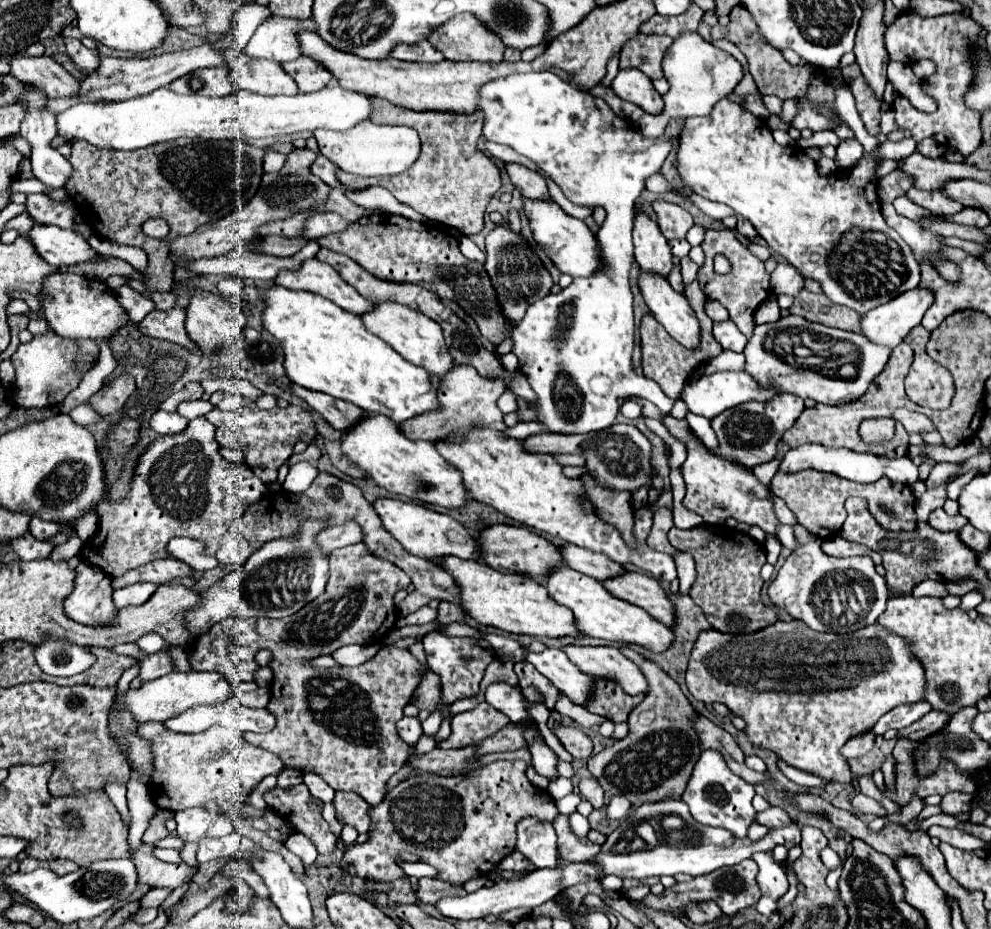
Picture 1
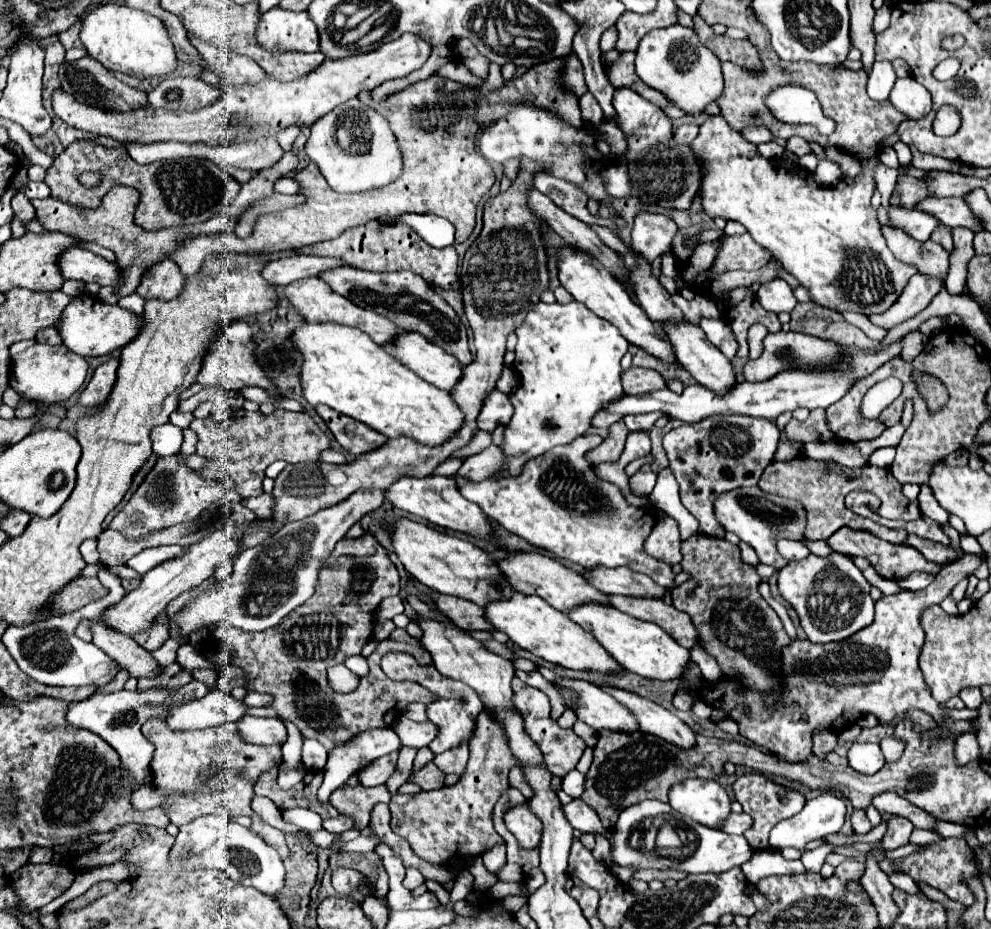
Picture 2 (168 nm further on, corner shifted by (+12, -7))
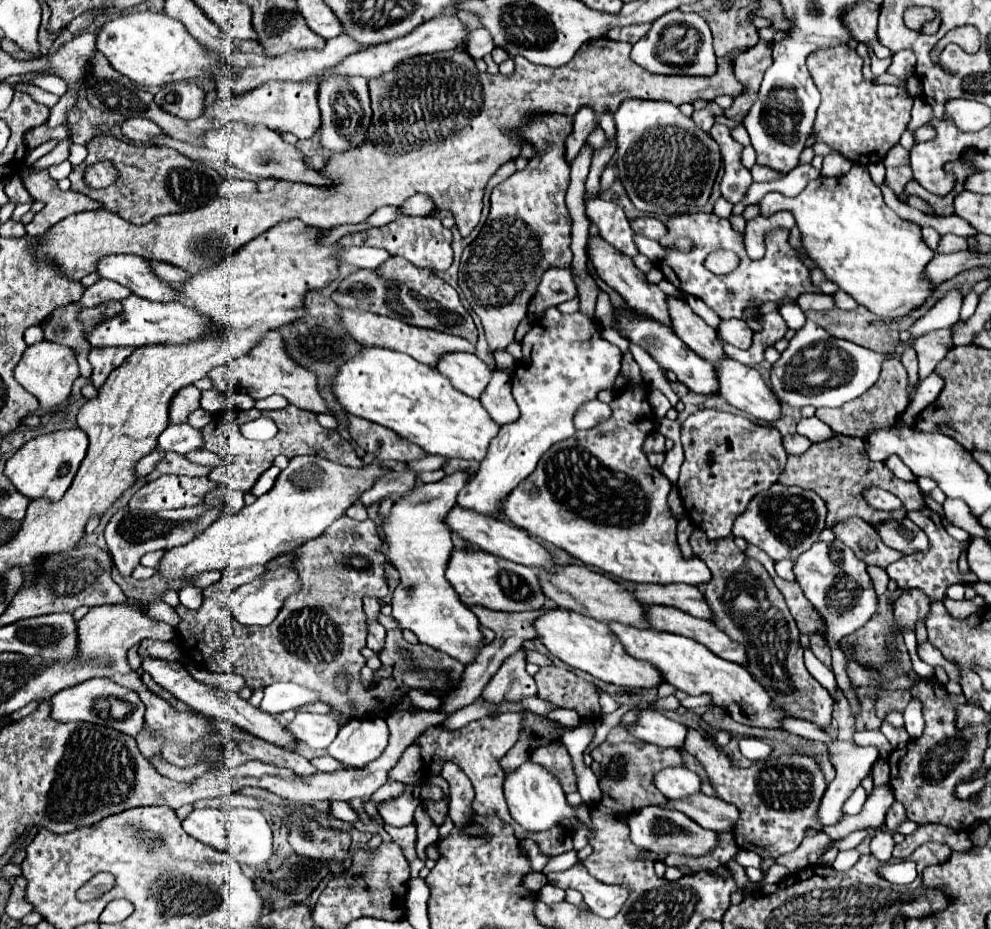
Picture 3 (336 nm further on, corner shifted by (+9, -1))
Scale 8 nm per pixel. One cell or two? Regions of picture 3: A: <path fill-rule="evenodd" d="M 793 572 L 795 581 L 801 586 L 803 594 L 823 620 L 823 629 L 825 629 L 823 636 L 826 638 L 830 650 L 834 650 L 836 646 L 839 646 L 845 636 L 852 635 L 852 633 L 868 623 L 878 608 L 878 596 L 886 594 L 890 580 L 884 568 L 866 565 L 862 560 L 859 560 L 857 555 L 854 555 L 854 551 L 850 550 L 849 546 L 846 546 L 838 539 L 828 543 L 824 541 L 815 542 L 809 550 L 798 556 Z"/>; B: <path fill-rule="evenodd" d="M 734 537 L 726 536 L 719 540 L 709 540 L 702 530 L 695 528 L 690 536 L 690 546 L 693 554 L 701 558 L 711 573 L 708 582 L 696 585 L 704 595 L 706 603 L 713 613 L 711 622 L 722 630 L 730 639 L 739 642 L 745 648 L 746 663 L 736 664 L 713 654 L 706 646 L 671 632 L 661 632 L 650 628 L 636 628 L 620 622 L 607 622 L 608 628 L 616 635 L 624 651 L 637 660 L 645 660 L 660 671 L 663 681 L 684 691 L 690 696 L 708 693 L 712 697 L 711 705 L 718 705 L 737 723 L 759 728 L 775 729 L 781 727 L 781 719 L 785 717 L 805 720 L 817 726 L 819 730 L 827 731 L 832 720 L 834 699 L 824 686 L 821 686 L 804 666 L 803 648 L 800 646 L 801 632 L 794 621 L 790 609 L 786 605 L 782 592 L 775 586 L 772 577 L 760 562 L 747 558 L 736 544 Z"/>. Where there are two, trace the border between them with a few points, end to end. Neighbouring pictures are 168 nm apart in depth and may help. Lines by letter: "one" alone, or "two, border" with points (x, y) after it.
A: two, border (867, 565), (867, 574), (877, 596)
B: two, border (740, 665), (762, 686), (771, 699), (771, 705), (775, 709), (779, 709), (785, 716)

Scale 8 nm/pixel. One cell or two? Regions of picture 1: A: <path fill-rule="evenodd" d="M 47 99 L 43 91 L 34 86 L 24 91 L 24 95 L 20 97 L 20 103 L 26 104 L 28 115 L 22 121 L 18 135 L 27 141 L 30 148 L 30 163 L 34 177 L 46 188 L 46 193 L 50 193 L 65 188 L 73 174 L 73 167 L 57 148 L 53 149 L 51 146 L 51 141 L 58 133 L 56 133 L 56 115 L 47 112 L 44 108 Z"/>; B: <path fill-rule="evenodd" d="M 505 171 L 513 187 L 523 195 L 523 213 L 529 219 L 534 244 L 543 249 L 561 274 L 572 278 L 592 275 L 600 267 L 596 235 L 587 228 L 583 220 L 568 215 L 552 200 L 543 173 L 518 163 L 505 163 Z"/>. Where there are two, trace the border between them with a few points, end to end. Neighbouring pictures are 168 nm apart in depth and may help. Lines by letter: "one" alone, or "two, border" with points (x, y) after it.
A: one
B: two, border (523, 197), (529, 196), (536, 199), (547, 197), (551, 199)

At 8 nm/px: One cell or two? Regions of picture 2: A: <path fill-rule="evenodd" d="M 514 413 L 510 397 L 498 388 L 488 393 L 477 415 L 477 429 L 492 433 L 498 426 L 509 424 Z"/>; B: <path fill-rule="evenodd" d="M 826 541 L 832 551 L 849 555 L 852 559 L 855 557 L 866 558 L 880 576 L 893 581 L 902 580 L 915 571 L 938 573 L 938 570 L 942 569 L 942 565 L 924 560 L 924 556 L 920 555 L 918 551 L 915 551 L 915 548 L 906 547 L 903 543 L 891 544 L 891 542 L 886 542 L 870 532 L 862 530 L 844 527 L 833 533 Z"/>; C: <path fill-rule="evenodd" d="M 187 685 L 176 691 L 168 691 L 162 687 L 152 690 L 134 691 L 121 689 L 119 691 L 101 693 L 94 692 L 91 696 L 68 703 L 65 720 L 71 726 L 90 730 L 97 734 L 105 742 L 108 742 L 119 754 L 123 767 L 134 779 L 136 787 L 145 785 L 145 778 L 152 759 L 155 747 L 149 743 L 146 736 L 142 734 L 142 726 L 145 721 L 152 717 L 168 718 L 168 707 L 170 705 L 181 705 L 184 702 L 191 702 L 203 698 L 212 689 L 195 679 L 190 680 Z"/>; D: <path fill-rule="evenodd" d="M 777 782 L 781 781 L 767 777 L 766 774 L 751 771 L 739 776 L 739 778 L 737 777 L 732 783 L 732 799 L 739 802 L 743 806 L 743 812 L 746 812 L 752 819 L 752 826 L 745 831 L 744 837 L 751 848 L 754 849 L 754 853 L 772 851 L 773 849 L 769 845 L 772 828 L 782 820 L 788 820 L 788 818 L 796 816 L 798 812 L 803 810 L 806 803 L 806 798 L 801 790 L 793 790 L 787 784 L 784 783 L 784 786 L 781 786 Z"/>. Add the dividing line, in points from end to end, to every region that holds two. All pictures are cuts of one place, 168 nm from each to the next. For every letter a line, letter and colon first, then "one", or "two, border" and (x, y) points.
A: one
B: one
C: one
D: one

